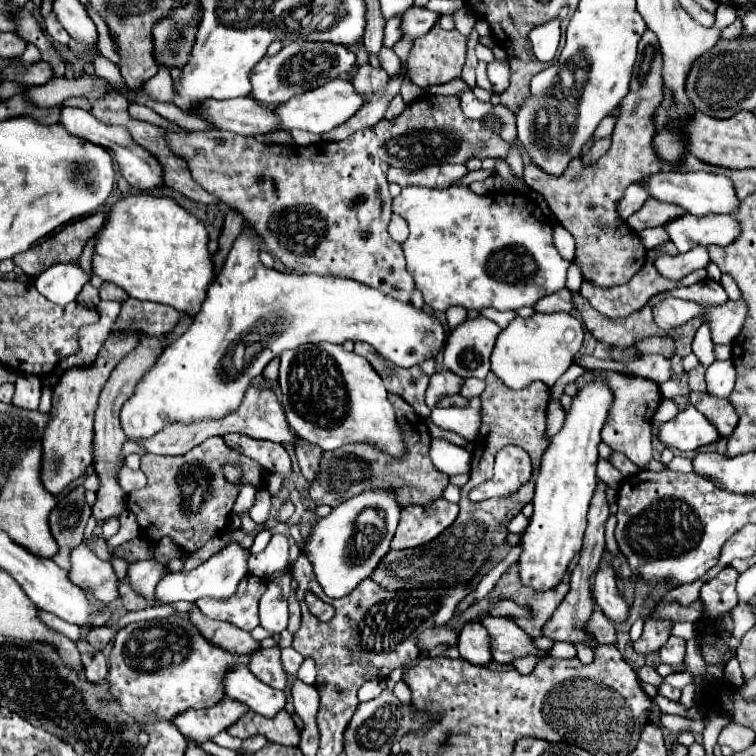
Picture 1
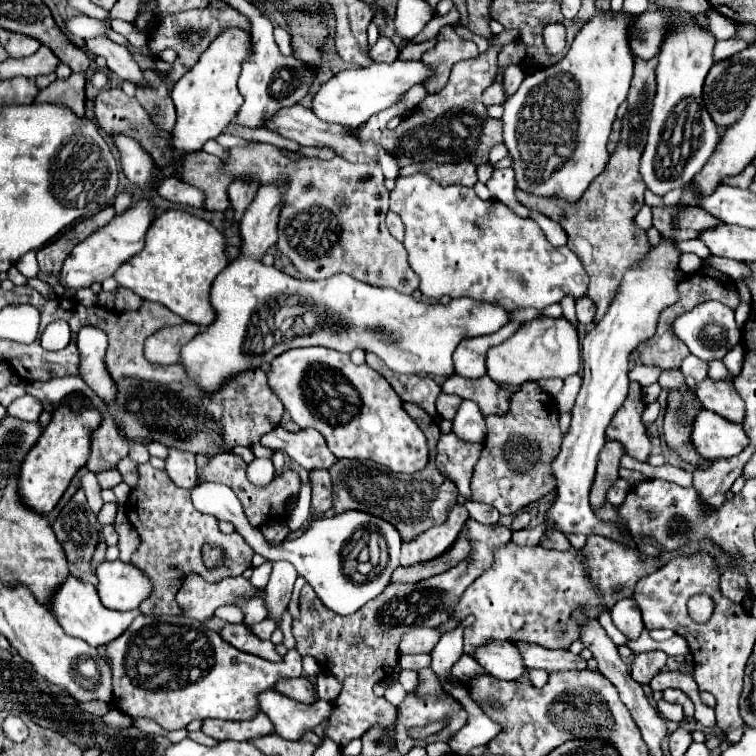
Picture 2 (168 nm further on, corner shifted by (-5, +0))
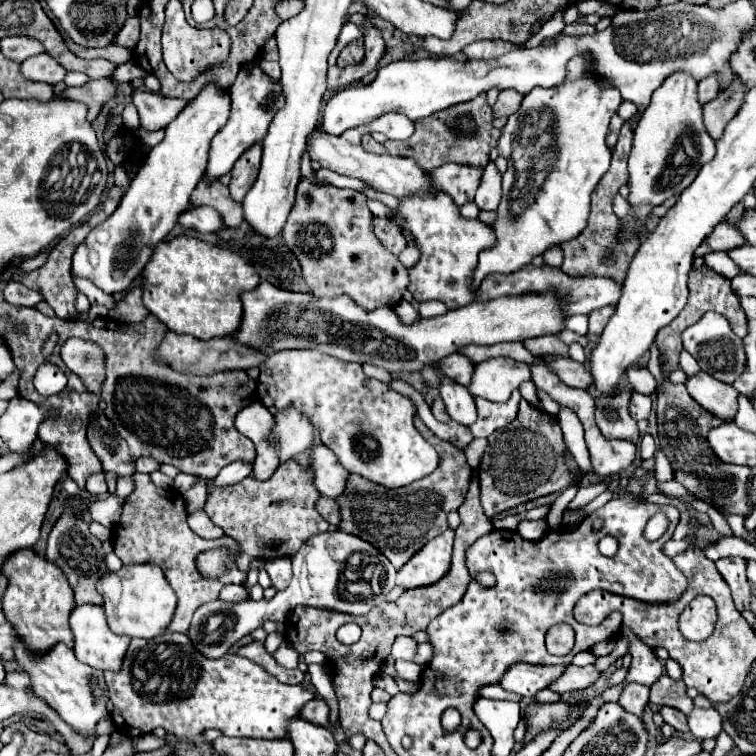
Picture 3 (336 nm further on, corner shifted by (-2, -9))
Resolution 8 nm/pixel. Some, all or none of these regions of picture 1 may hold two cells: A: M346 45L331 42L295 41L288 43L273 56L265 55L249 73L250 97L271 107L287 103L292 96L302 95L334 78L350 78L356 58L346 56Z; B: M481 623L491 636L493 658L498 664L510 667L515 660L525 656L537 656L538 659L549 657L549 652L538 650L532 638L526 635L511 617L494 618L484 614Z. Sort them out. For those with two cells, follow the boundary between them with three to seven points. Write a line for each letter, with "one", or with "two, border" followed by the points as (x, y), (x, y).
A: one
B: one

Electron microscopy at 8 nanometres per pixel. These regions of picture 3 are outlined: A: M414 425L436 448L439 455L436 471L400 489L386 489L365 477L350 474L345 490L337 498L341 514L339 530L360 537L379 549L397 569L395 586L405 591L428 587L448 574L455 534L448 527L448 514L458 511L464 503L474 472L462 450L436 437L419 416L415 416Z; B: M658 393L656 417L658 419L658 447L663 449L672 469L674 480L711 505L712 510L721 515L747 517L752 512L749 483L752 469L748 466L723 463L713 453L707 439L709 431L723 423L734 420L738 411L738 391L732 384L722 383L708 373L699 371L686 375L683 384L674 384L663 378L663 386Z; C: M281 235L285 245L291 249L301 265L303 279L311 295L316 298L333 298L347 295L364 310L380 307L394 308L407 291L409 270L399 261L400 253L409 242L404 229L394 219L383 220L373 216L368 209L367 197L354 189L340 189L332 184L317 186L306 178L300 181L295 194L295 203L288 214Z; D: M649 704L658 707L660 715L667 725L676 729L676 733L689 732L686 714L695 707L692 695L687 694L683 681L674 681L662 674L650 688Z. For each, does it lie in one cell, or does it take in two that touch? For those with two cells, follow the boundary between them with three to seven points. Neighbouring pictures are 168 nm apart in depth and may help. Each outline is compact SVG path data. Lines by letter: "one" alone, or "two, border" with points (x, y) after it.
A: two, border (448, 528), (434, 536), (397, 570)
B: two, border (683, 384), (687, 392), (700, 405), (713, 415), (727, 421)
C: two, border (373, 216), (371, 225), (373, 233), (386, 249), (398, 256)
D: two, border (658, 708), (662, 705), (674, 706), (685, 714)

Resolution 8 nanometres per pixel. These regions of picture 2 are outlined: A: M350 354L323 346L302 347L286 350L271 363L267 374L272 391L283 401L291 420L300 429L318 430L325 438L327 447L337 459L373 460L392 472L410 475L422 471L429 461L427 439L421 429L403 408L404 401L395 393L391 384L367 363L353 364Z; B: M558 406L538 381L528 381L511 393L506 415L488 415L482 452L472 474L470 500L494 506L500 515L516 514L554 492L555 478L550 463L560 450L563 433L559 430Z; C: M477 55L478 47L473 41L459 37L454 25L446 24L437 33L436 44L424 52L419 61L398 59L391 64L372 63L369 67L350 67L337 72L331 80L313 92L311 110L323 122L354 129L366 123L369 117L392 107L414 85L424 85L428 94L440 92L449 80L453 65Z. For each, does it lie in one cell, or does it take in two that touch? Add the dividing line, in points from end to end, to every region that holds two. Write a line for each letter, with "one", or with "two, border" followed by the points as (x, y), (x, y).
A: one
B: one
C: two, border (422, 59), (430, 70), (430, 73), (423, 81), (424, 84)

